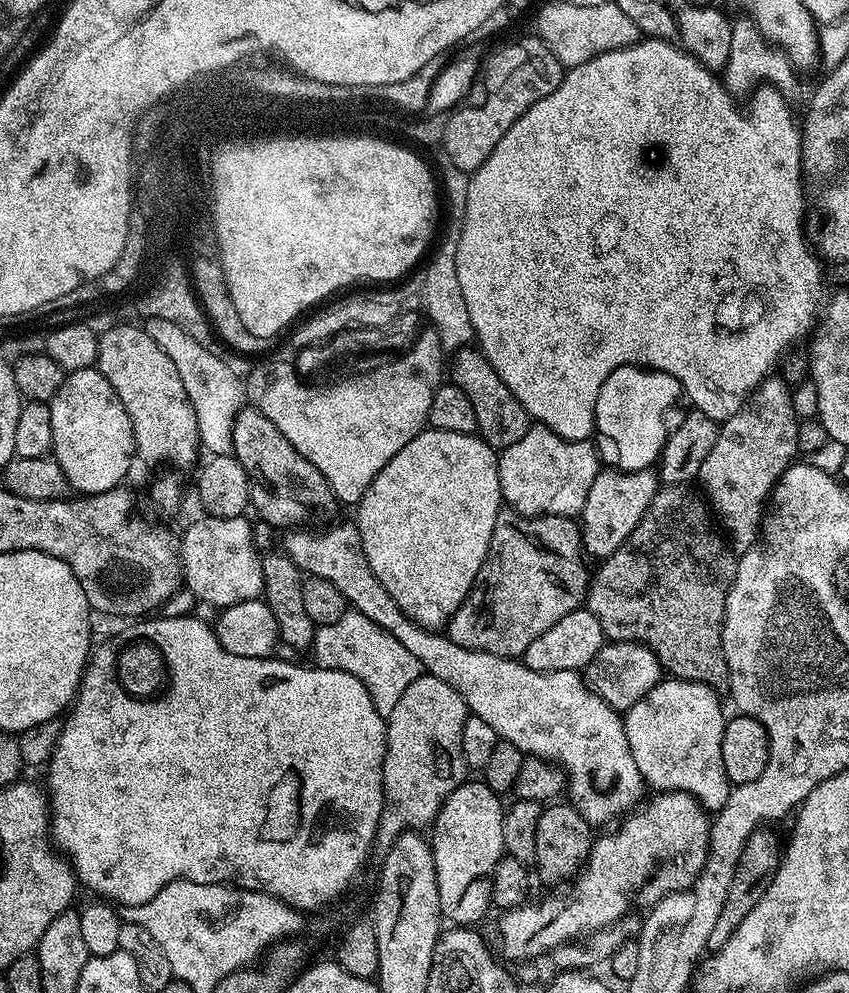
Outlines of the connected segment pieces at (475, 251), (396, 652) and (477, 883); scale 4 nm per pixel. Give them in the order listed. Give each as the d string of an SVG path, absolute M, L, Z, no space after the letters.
M641 38L635 44L618 48L598 54L578 66L567 69L554 94L546 94L506 134L502 134L502 142L494 146L490 158L478 166L476 172L471 173L468 178L468 193L466 194L466 218L462 226L462 238L458 238L458 286L462 289L462 299L466 301L466 310L470 310L470 320L475 343L479 351L483 353L488 364L497 371L503 382L510 388L516 396L519 396L522 406L535 421L537 425L549 428L554 434L558 434L564 440L588 440L594 432L595 406L598 402L598 390L602 390L602 382L618 370L618 366L623 364L638 364L646 368L653 368L659 372L670 374L678 378L685 393L692 392L696 388L696 400L701 409L712 410L719 398L720 392L724 396L744 396L747 397L756 387L773 375L776 363L781 363L784 351L791 346L795 340L800 340L809 335L810 326L817 323L822 312L822 305L826 300L824 292L824 268L821 257L814 251L810 240L804 237L804 145L802 143L802 128L798 123L798 116L792 113L792 108L788 105L789 97L784 92L773 86L760 86L751 93L748 101L748 112L743 112L734 99L734 96L724 87L723 79L713 69L701 64L696 57L680 47L679 43L671 40L658 40L655 38Z
M350 610L338 618L338 622L333 624L321 624L317 627L316 637L313 638L310 645L310 653L317 665L321 668L330 670L342 670L346 674L354 674L362 686L370 694L378 714L382 717L388 717L398 706L398 698L406 694L410 682L414 682L422 675L422 669L418 658L398 642L382 626L370 622L366 614Z
M469 779L446 798L431 825L430 843L438 878L440 915L456 926L476 926L492 904L492 872L505 855L503 820L505 805L483 779Z

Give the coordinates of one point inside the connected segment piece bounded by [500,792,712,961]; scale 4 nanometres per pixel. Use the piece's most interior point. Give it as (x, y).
(658, 848)

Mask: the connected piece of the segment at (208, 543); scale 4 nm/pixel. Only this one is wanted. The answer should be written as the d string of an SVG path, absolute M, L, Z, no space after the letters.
M204 514L201 517L178 540L183 587L191 591L201 605L213 604L216 610L257 599L264 591L264 579L261 553L252 541L253 521L244 516L218 518Z

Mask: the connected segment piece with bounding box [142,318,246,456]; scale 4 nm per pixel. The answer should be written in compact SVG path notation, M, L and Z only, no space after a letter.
M147 318L142 327L162 350L174 362L178 370L178 378L182 378L182 386L186 386L186 398L190 398L190 406L194 406L195 420L198 422L201 447L209 455L231 455L233 448L234 418L246 404L246 384L241 377L226 366L220 352L211 352L202 346L202 342L190 338L182 326L174 326L174 322L166 322L166 318Z

